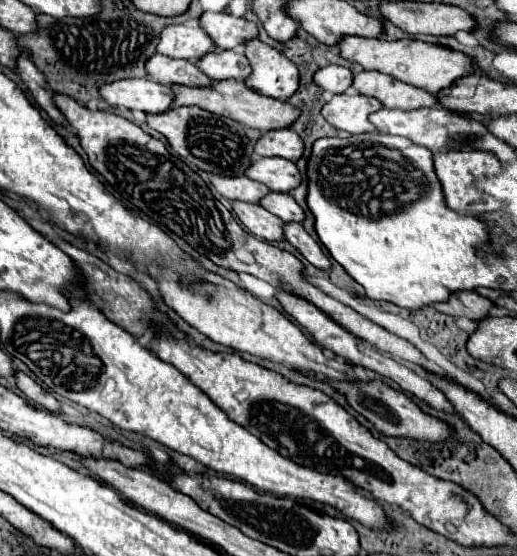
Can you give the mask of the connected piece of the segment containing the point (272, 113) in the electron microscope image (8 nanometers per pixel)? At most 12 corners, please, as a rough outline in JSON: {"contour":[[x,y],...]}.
{"contour":[[238,80],[170,86],[172,106],[200,106],[260,132],[288,128],[298,110]]}

